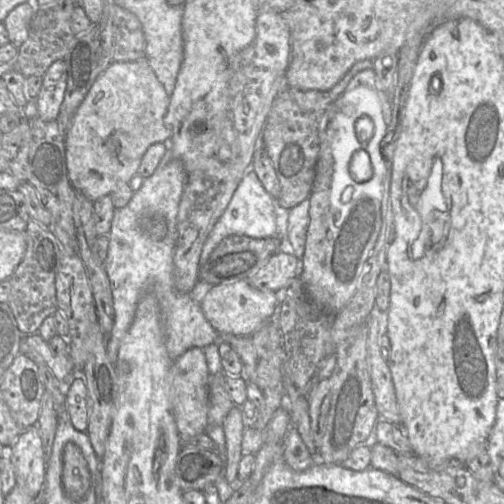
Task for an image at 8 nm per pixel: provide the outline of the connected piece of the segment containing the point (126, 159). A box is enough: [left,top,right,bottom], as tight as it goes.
[65,58,172,202]

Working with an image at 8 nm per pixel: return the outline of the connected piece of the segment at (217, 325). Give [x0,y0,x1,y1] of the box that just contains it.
[200,280,278,335]

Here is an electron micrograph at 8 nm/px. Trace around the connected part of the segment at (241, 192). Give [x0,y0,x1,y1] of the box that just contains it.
[200,169,277,267]

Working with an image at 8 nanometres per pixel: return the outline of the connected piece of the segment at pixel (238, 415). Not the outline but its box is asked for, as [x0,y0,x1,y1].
[222,406,244,485]

